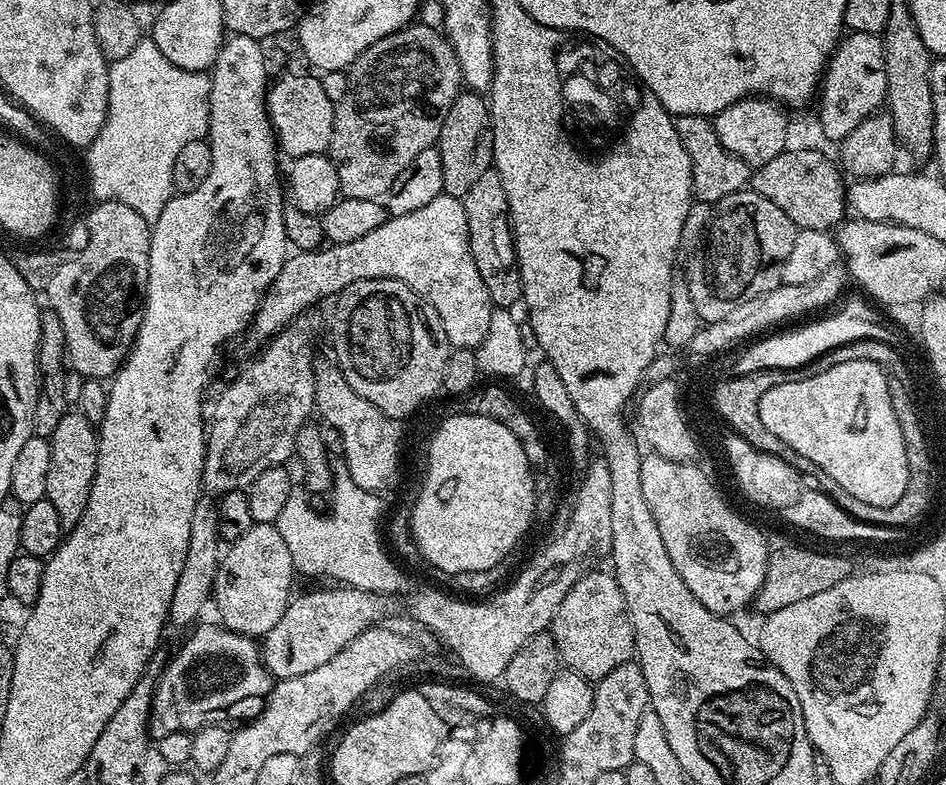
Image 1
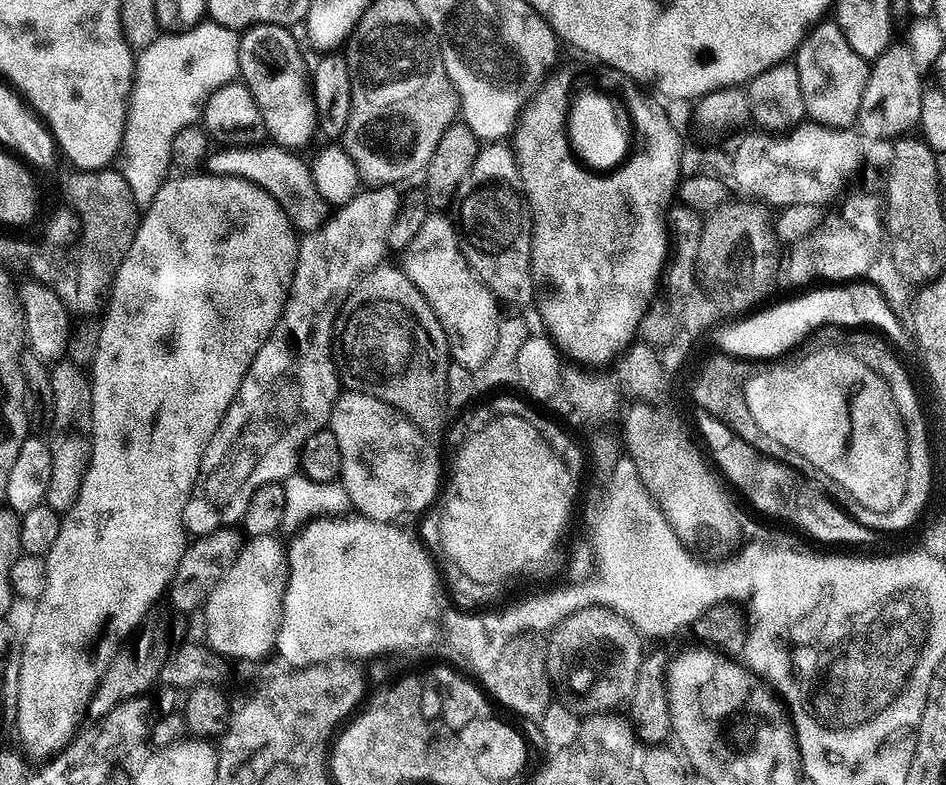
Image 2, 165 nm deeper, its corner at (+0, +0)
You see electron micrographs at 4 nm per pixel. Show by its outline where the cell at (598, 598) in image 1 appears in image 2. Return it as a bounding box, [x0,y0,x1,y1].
[548,604,646,714]

